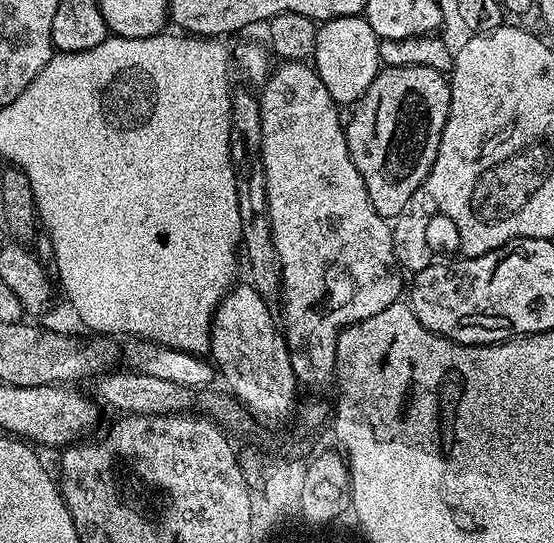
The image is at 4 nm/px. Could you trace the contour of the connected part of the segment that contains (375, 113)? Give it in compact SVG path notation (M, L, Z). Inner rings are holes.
M383 67L379 75L369 85L362 99L359 100L351 115L351 123L346 124L347 148L357 173L365 181L369 201L381 218L394 220L401 212L406 211L413 193L425 181L445 129L445 121L451 104L451 85L448 76L441 71L428 67Z

